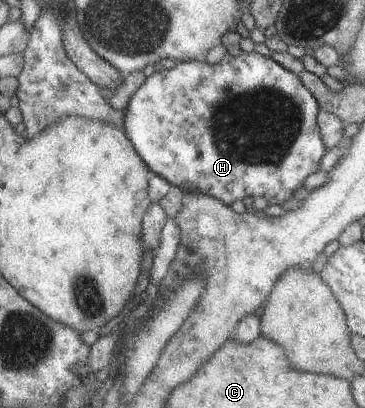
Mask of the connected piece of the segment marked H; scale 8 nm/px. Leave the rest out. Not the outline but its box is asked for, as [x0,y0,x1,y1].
[123,51,326,206]

